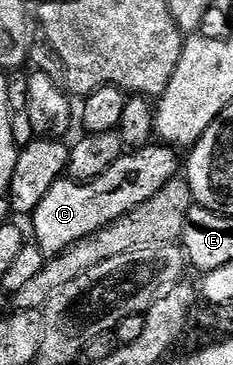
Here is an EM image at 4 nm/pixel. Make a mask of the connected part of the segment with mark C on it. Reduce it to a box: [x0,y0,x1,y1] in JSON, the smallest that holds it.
[30,145,182,257]

